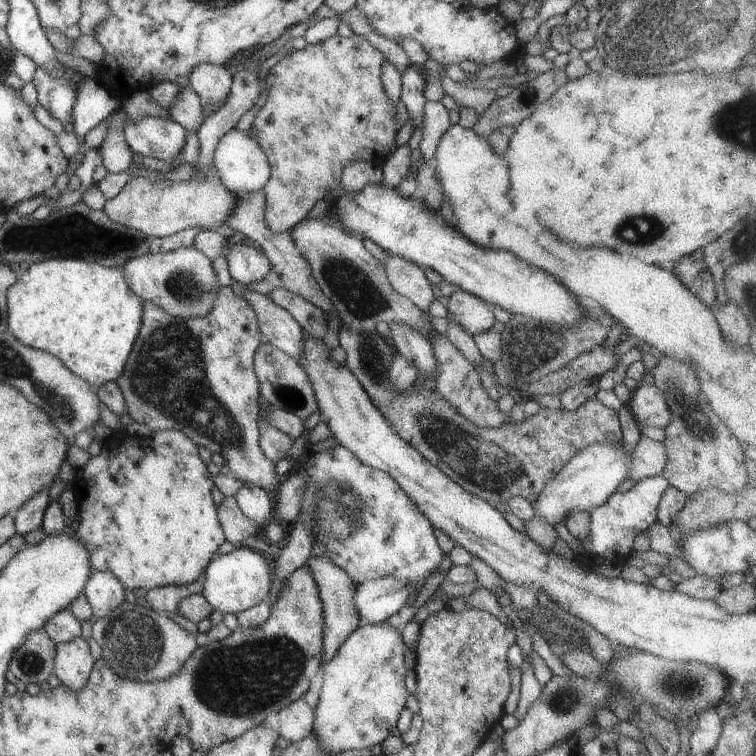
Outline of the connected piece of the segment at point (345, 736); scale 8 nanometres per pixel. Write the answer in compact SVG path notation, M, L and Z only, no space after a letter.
M383 623L361 624L338 649L330 662L323 664L324 678L319 694L319 701L314 710L314 728L312 732L318 736L318 744L330 752L338 754L346 750L371 749L376 744L394 734L396 722L400 712L406 706L406 698L409 692L406 689L406 643L402 639L402 633L394 626Z

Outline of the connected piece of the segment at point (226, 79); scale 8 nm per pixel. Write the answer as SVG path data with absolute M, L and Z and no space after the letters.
M202 62L190 74L190 86L200 96L204 108L222 106L232 83L232 71L224 65Z

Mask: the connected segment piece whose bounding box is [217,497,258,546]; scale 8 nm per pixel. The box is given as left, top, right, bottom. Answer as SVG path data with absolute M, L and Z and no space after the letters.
M225 497L224 502L217 506L218 518L225 534L225 540L235 546L239 546L248 536L254 536L258 524L250 520L238 506L235 497Z

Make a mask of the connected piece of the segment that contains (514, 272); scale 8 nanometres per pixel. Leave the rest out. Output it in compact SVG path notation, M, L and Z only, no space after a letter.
M382 182L366 184L363 189L355 192L342 190L334 202L333 216L346 228L347 232L360 238L368 238L390 255L401 256L410 262L426 268L436 270L442 278L450 284L455 284L462 290L474 294L484 302L500 306L510 314L527 316L542 322L558 324L562 328L574 328L578 326L578 320L582 320L582 306L580 302L568 294L568 290L554 280L554 276L544 274L542 270L518 260L510 252L490 252L484 248L478 248L458 232L454 224L447 224L439 212L432 212L422 204L422 200L414 200L410 196L404 196L398 188L388 188Z

